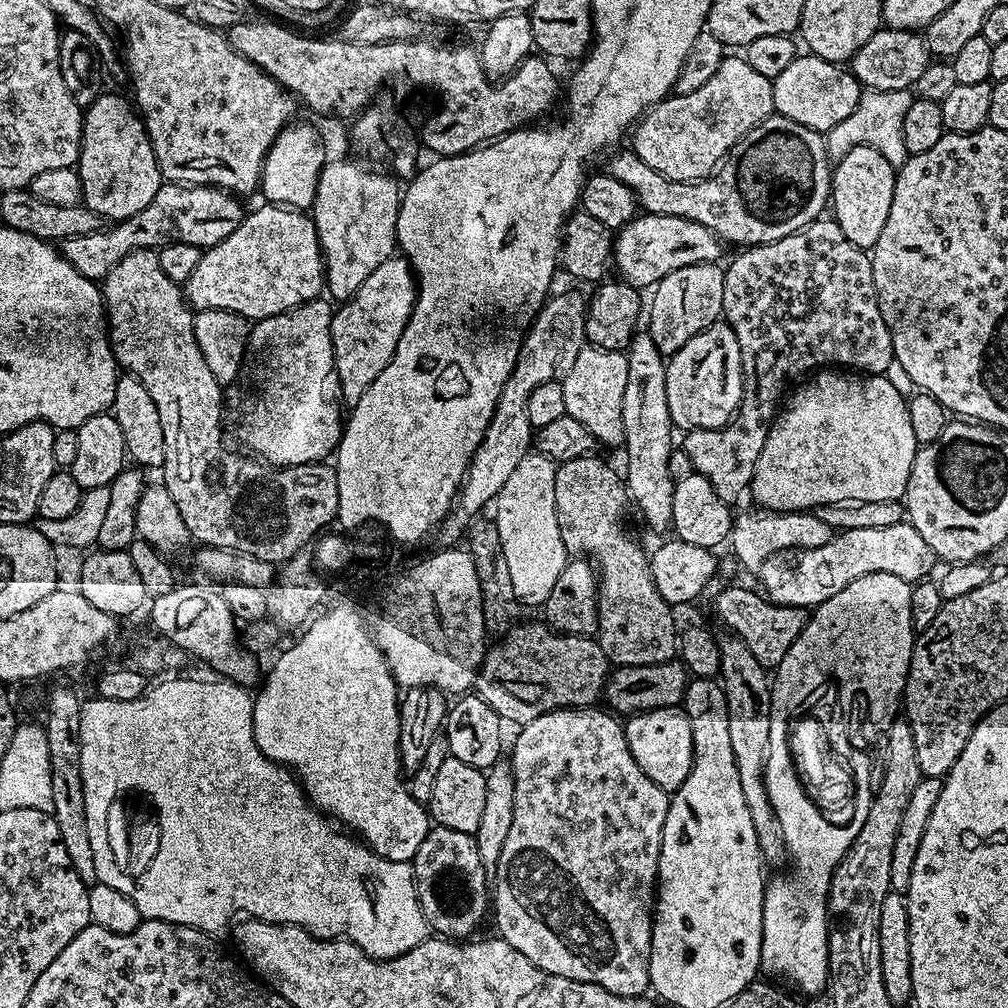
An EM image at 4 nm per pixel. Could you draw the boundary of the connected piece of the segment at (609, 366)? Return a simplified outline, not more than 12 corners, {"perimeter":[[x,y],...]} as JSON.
{"perimeter":[[585,346],[562,381],[564,414],[624,443],[628,357]]}

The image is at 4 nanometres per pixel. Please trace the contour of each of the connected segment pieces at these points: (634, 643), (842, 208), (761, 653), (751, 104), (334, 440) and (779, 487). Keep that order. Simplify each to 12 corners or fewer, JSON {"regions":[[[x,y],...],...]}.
{"regions":[[[600,454],[554,474],[564,550],[598,569],[594,636],[609,661],[666,664],[674,608],[624,529]],[[855,146],[835,161],[830,208],[870,250],[890,214],[897,169]],[[724,586],[717,618],[776,669],[802,634],[809,609]],[[725,55],[698,90],[640,117],[631,151],[671,180],[710,176],[773,115],[772,82]],[[317,298],[255,321],[240,436],[273,466],[324,462],[342,404]],[[820,370],[758,454],[757,505],[900,500],[918,445],[884,374]]]}

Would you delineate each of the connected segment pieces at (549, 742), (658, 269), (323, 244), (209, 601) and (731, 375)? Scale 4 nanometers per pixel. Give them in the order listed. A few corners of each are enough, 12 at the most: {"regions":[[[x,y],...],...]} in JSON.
{"regions":[[[611,711],[517,731],[499,939],[650,988],[669,793]],[[653,212],[615,233],[619,279],[651,289],[682,266],[719,261],[722,241]],[[326,163],[310,207],[336,302],[398,248],[401,185]],[[211,583],[151,601],[157,637],[233,684],[259,662]],[[717,322],[667,361],[677,429],[720,428],[736,415],[738,338]]]}

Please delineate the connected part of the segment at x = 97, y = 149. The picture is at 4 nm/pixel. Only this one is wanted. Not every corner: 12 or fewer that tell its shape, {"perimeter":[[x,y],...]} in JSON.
{"perimeter":[[108,92],[83,113],[85,208],[150,206],[160,167],[137,109]]}

